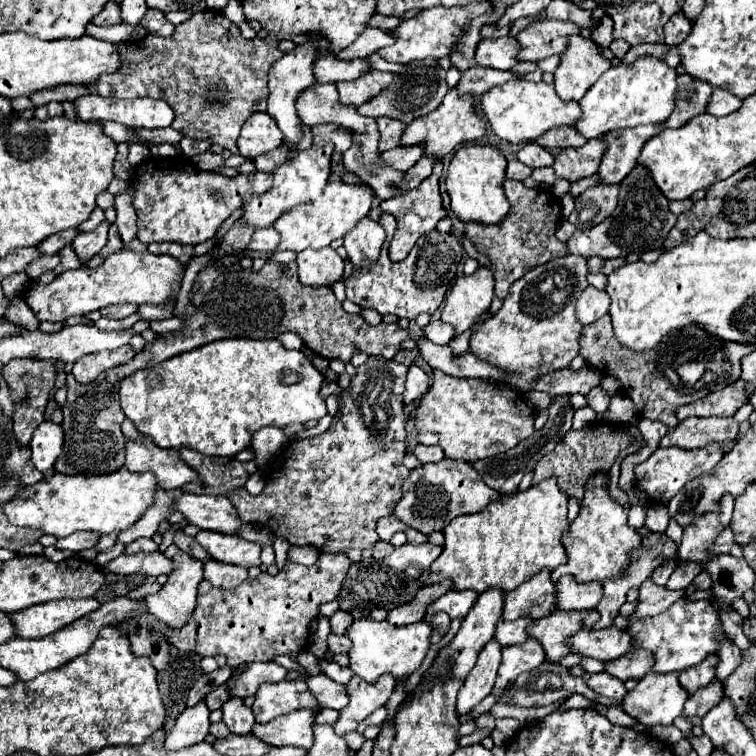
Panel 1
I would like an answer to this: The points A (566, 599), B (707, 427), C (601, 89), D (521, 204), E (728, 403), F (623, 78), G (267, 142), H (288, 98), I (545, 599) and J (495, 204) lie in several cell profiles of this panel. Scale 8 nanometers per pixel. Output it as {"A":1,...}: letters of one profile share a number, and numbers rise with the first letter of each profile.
{"A":1,"B":2,"C":3,"D":4,"E":5,"F":3,"G":6,"H":7,"I":8,"J":9}

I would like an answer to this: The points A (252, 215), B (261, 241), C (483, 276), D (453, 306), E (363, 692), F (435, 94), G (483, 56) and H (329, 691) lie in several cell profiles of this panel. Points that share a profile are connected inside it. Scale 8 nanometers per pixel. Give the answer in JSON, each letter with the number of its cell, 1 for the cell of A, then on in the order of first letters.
{"A":1,"B":2,"C":3,"D":3,"E":4,"F":5,"G":6,"H":7}

